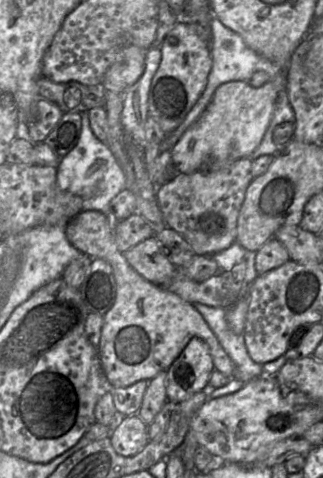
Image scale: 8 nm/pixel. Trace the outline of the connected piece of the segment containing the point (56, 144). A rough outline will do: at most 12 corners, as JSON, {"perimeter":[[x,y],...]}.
{"perimeter":[[65,112],[43,143],[62,158],[80,137],[80,112]]}

